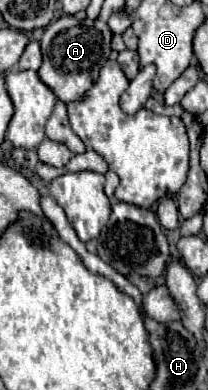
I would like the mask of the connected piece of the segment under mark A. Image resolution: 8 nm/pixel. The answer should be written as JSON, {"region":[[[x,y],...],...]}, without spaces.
{"region":[[[61,16],[45,26],[41,38],[41,52],[43,52],[43,66],[39,68],[39,78],[57,94],[57,98],[65,104],[79,100],[89,86],[93,86],[101,66],[109,58],[109,42],[111,30],[101,20],[77,20],[73,16]]]}

